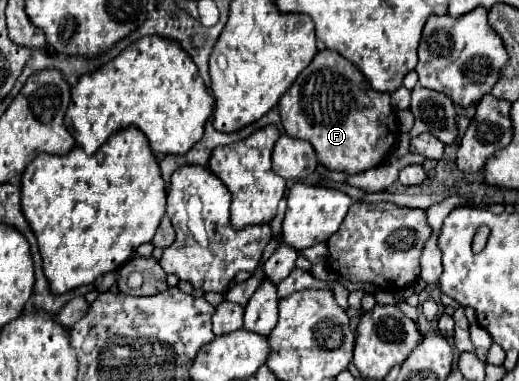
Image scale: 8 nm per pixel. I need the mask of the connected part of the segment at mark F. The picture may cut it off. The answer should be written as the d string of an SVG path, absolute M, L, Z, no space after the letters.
M327 48L315 54L313 62L281 96L277 108L287 136L311 142L319 162L329 170L365 172L381 164L399 138L389 94L371 90L371 84L353 62Z

